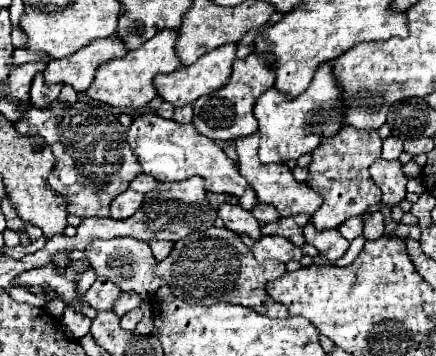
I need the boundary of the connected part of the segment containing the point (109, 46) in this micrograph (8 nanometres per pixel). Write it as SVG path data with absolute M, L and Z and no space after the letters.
M118 36L92 40L86 48L80 48L64 60L50 60L44 70L46 84L72 84L78 92L84 92L90 88L98 66L114 58L124 58L126 52L128 48L124 46L124 40L120 40Z

